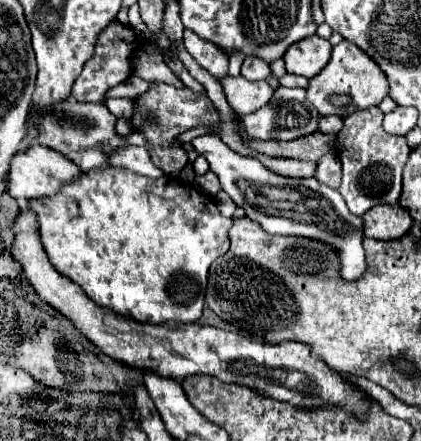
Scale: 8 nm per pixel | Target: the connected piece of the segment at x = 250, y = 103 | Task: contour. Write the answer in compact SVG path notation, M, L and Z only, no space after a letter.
M226 76L220 84L226 92L228 104L236 114L256 112L258 108L266 106L274 94L274 90L268 86L266 80L250 82L242 76Z

